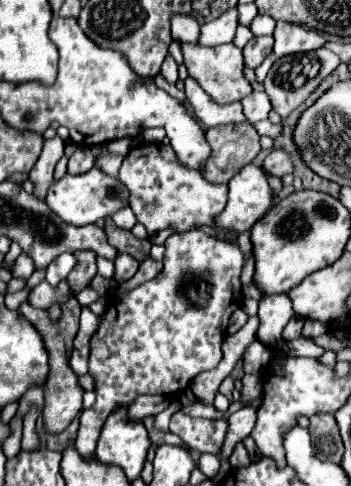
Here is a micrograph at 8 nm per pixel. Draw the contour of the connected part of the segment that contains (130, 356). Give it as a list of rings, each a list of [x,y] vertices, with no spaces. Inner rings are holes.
[[[196,229],[174,233],[164,245],[164,269],[160,271],[160,275],[128,293],[112,291],[108,295],[108,307],[100,317],[100,325],[90,337],[88,373],[94,377],[96,403],[80,415],[76,449],[84,457],[90,457],[94,453],[100,429],[114,407],[130,405],[138,395],[148,393],[176,397],[190,385],[190,381],[198,373],[214,369],[222,359],[222,341],[226,335],[224,329],[230,315],[240,307],[242,301],[240,271],[244,265],[244,255],[240,247],[236,243],[216,241]]]

